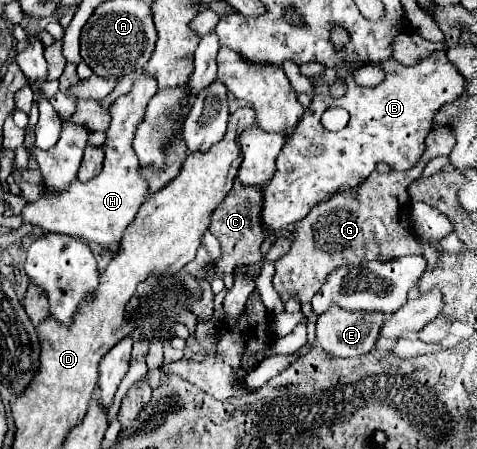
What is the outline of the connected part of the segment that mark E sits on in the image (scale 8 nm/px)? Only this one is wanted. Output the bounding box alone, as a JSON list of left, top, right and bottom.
[317,306,383,358]

